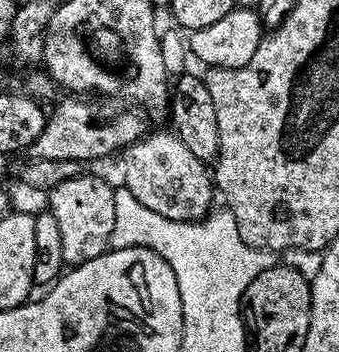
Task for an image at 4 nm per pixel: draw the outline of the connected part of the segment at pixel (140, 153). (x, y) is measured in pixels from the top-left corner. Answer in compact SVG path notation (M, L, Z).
M148 133L122 151L122 158L122 185L133 192L133 196L137 196L145 208L157 212L157 216L182 222L197 222L200 218L207 217L213 206L211 201L217 198L212 171L208 163L197 160L197 156L193 156L193 152L181 144L176 134Z

